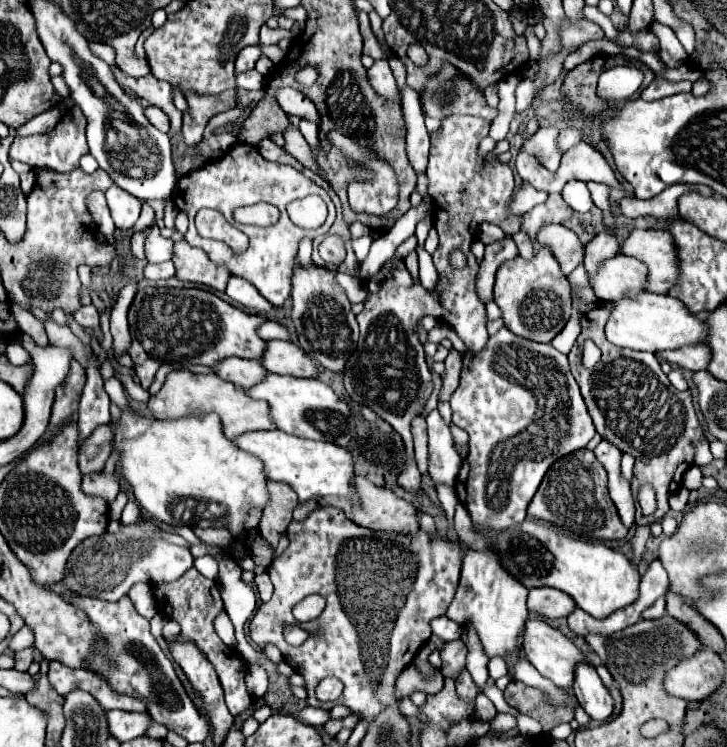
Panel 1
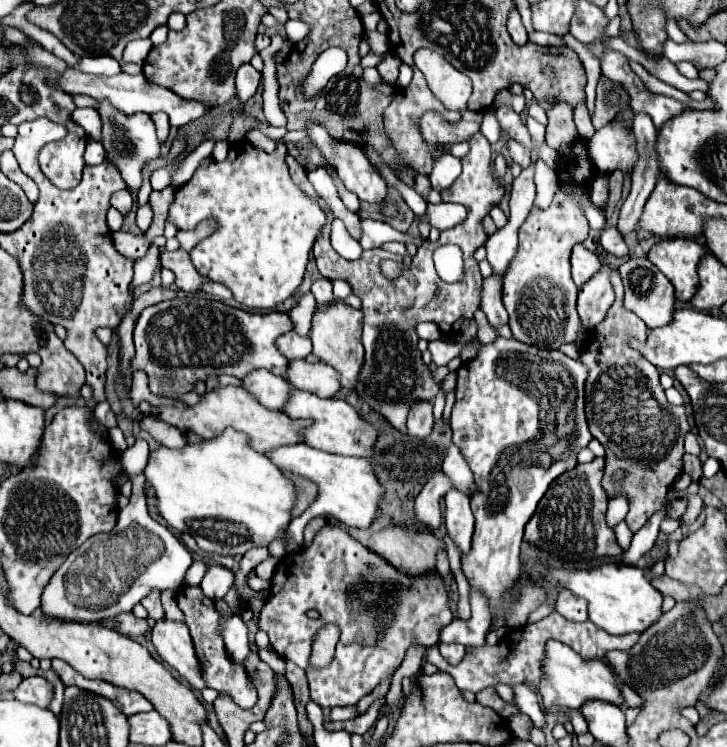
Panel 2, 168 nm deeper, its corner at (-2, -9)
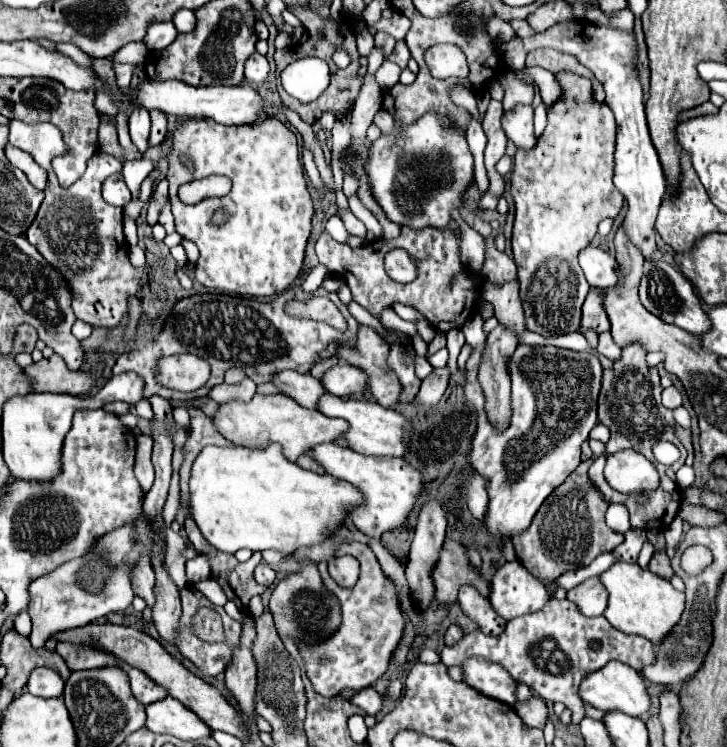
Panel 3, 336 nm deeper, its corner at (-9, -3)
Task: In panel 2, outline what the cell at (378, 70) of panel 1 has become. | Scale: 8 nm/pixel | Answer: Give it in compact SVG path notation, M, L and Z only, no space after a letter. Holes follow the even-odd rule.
M393 52L385 54L385 60L377 66L377 70L379 70L385 84L395 84L397 76L399 76L399 64L401 64L401 60Z

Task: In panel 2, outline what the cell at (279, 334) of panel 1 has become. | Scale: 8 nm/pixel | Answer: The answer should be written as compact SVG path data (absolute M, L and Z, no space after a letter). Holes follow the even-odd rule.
M287 332L277 338L277 350L285 358L307 358L311 354L311 340L299 336L297 332Z

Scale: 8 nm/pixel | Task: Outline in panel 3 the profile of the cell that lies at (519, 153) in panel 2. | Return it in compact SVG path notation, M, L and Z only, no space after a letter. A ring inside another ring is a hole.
M518 104L514 110L502 114L502 130L508 140L512 140L518 148L530 150L536 144L534 136L534 110L532 106Z

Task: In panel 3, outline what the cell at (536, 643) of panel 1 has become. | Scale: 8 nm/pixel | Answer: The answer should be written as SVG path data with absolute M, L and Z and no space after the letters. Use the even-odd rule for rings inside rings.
M610 662L598 672L588 674L580 686L580 698L598 710L604 710L604 712L618 710L628 716L642 716L650 708L650 696L642 674L630 668L628 664L618 664L618 662Z

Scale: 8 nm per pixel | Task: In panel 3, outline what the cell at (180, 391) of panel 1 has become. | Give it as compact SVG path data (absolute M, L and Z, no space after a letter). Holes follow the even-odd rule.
M256 394L250 402L240 402L232 400L220 406L218 414L214 416L214 426L216 430L236 446L246 446L246 448L266 448L272 442L282 444L284 456L290 462L296 462L298 456L306 454L314 446L322 442L334 442L342 432L346 432L348 424L342 418L328 418L322 412L308 410L298 406L290 396L278 394L278 396L262 396Z

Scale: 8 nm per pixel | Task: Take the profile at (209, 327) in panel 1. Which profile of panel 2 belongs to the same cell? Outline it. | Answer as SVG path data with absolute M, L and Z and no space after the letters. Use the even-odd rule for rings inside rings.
M203 296L165 300L145 308L137 320L131 370L145 370L149 376L149 390L169 398L189 392L197 380L205 380L209 374L243 378L251 370L265 368L283 376L287 358L275 348L275 338L289 330L293 330L293 324L289 316L281 312L249 314ZM159 334L165 334L165 344L159 340Z

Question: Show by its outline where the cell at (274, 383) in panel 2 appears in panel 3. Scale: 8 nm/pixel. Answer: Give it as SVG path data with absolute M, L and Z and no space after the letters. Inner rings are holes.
M280 372L272 380L286 396L294 398L300 406L308 410L318 410L318 400L322 394L326 394L326 388L322 388L322 382L312 378L310 374L298 374L298 372Z

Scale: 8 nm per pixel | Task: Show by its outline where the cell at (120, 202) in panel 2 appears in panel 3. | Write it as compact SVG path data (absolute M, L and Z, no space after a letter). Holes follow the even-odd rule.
M114 174L114 176L108 176L106 182L102 184L102 196L108 204L112 206L120 206L124 208L128 202L130 202L130 190L126 186L126 182L122 182L122 174Z

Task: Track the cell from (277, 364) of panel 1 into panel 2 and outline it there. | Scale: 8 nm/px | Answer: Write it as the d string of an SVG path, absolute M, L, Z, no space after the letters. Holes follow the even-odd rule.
M289 360L285 378L293 388L313 392L319 398L331 398L341 390L339 374L323 362L311 364L307 360Z

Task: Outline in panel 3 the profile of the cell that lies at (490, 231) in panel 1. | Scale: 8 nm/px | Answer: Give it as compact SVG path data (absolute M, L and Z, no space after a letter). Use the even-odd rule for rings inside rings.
M516 280L504 284L502 288L496 286L482 288L482 298L486 298L494 306L494 316L498 318L498 322L504 324L508 330L512 330L520 344L520 334L526 330L526 320L518 298Z

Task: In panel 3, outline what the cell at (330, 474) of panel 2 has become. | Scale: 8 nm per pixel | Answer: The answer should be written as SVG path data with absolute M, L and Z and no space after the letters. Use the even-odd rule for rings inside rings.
M328 442L328 444L318 444L314 450L308 452L312 458L316 458L328 474L340 478L340 480L348 480L350 484L354 484L356 488L360 488L364 492L364 504L362 508L354 508L350 512L350 520L354 522L354 526L364 532L368 536L368 546L370 550L376 554L384 574L388 578L394 580L394 584L398 586L400 590L400 606L402 610L408 612L412 624L416 626L416 630L422 628L424 624L424 616L418 614L418 610L414 610L414 604L410 600L410 594L408 594L408 584L406 584L406 576L404 576L404 566L390 554L390 552L384 552L384 548L380 546L380 536L384 532L390 532L390 530L396 530L400 526L404 526L406 518L410 516L410 512L414 510L416 506L416 500L418 496L422 494L424 490L424 480L422 480L422 474L420 470L412 468L406 460L402 458L388 458L388 456L382 456L382 458L374 458L374 456L362 456L350 448L340 448L336 446L334 442Z

